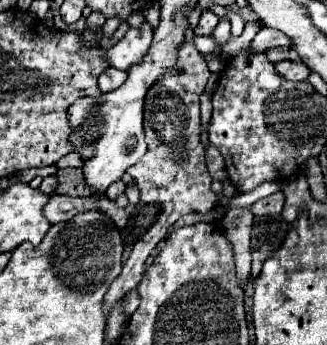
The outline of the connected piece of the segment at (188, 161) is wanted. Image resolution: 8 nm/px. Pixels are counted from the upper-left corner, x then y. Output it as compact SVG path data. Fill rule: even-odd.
M189 25L185 30L185 42L177 51L177 63L173 69L167 69L163 77L159 77L145 95L145 139L149 143L147 153L129 167L129 175L139 185L141 201L143 203L157 203L161 207L157 221L147 229L147 233L133 245L133 251L127 263L121 269L121 275L111 283L105 299L103 299L103 313L109 315L115 303L131 289L137 287L143 271L145 259L151 255L155 245L167 237L169 227L181 217L189 213L205 215L217 205L217 195L211 191L211 177L205 167L205 149L199 141L199 97L205 89L205 83L211 75L203 53L193 47L195 36ZM175 125L175 127L171 127Z

